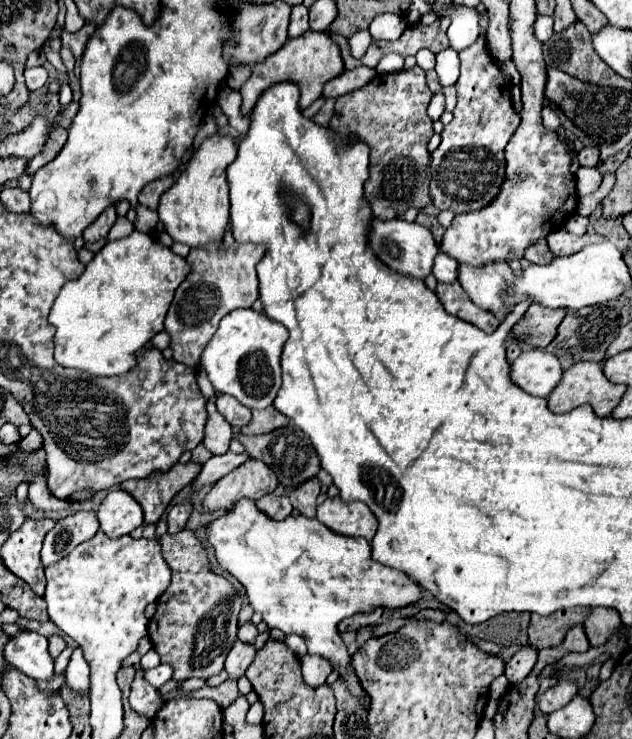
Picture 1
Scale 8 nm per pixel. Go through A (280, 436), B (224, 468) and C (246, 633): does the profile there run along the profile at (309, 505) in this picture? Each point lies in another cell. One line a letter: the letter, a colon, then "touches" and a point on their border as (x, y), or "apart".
A: touches (302, 483)
B: apart
C: apart

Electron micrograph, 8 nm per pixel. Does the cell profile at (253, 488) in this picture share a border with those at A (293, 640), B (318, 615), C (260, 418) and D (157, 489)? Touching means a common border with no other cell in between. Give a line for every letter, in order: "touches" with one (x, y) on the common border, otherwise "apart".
A: apart
B: touches (241, 499)
C: apart
D: apart

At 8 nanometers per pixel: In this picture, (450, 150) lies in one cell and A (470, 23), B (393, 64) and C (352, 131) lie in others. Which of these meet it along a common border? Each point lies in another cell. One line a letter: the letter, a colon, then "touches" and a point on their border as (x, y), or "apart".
A: touches (469, 45)
B: apart
C: touches (429, 177)

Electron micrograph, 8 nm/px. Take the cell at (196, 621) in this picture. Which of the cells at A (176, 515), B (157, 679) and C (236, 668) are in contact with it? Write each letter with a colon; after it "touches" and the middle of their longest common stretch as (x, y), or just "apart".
A: touches (176, 532)
B: touches (171, 666)
C: touches (227, 653)

